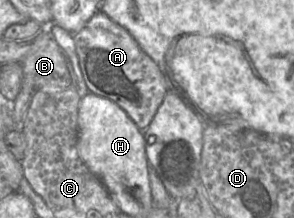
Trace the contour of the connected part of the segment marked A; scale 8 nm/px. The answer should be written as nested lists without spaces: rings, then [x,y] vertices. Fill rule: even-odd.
[[[94,16],[71,34],[89,92],[116,103],[140,130],[145,130],[168,92],[162,70],[122,26],[107,16]]]

